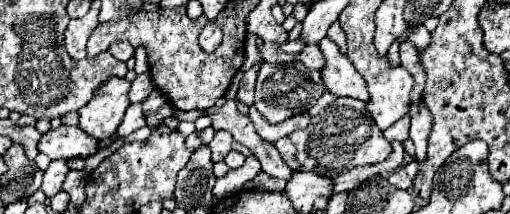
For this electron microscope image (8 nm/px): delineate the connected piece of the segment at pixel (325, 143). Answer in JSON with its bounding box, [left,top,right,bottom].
[290,98,392,178]

